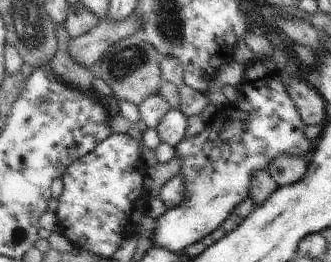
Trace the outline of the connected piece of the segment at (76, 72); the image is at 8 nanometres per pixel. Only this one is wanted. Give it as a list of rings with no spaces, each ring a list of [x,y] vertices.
[[[64,23],[56,28],[55,36],[57,37],[57,50],[50,60],[53,73],[58,79],[74,87],[80,87],[83,91],[90,91],[93,87],[92,80],[96,78],[96,75],[90,68],[75,63],[70,56],[68,47],[74,39],[67,32]]]

